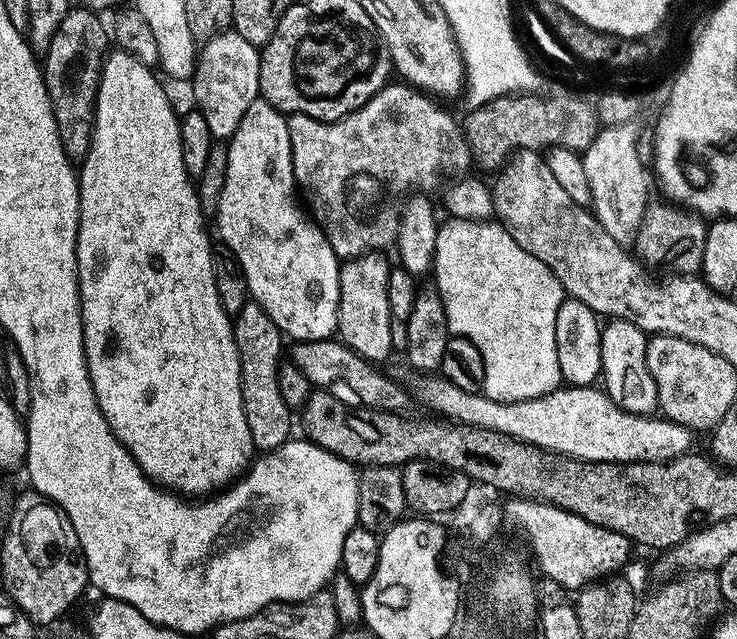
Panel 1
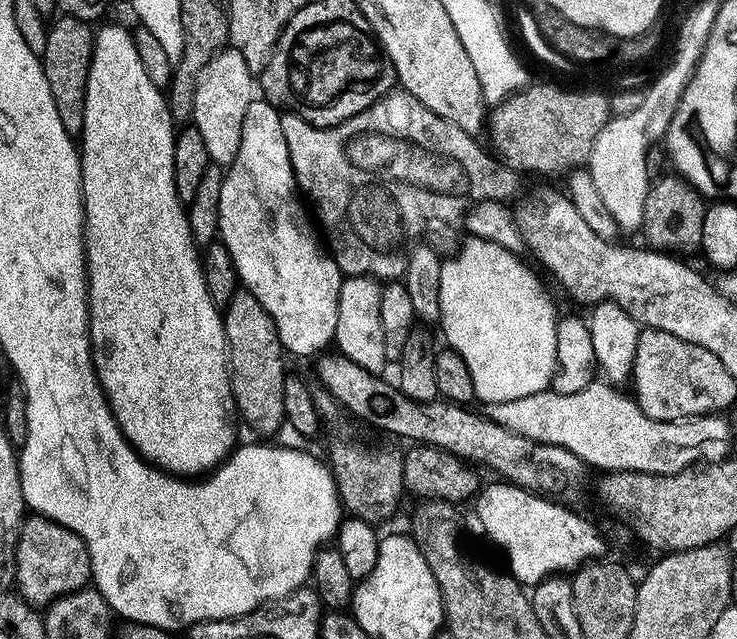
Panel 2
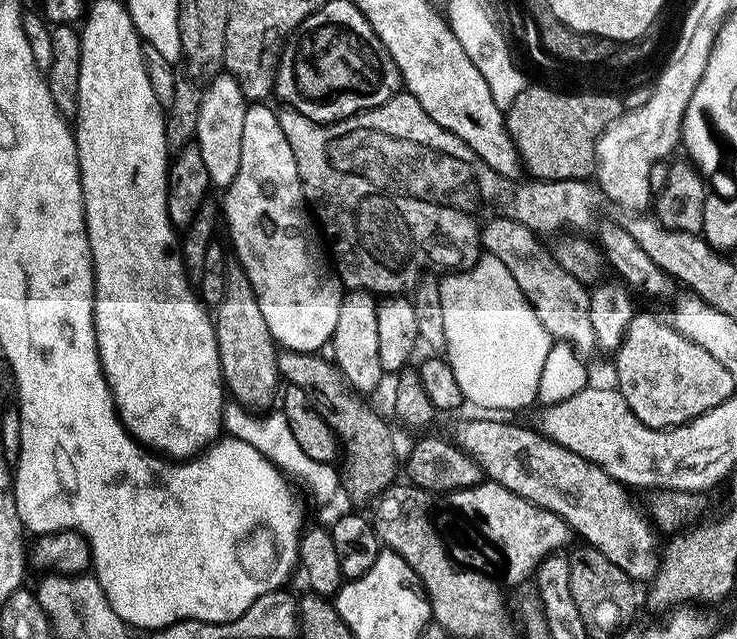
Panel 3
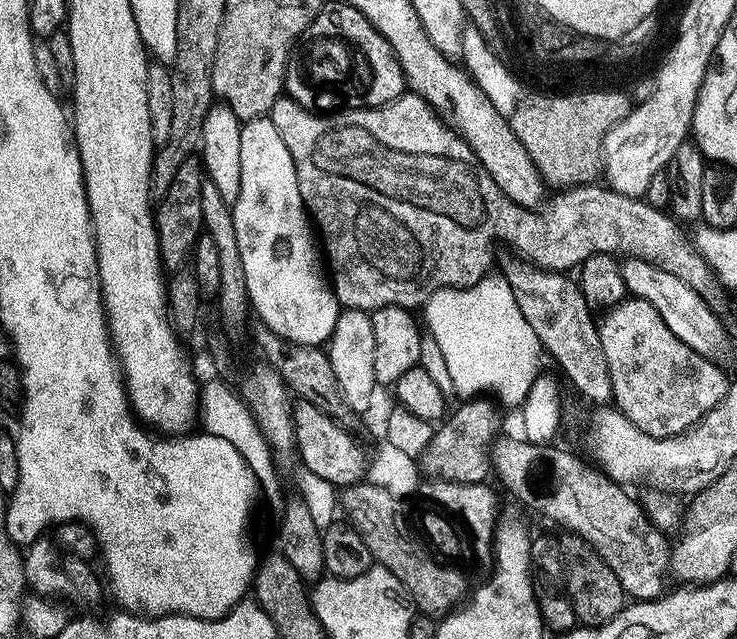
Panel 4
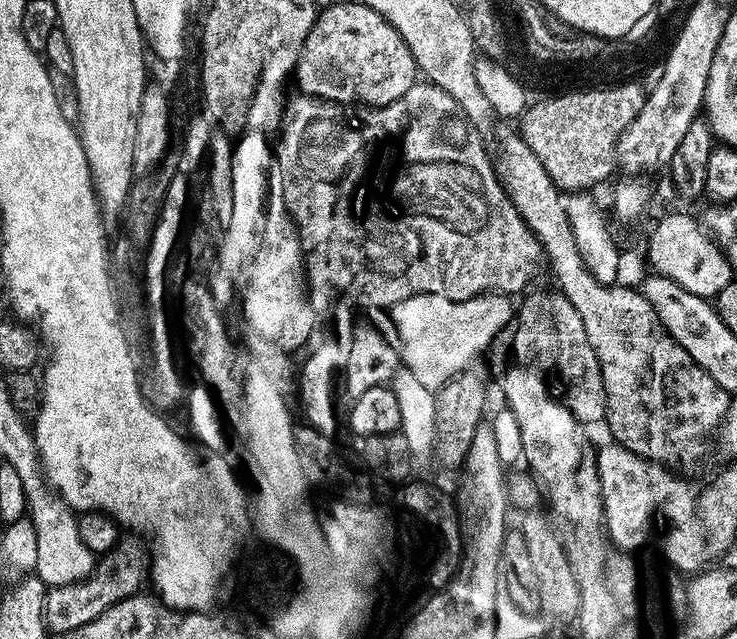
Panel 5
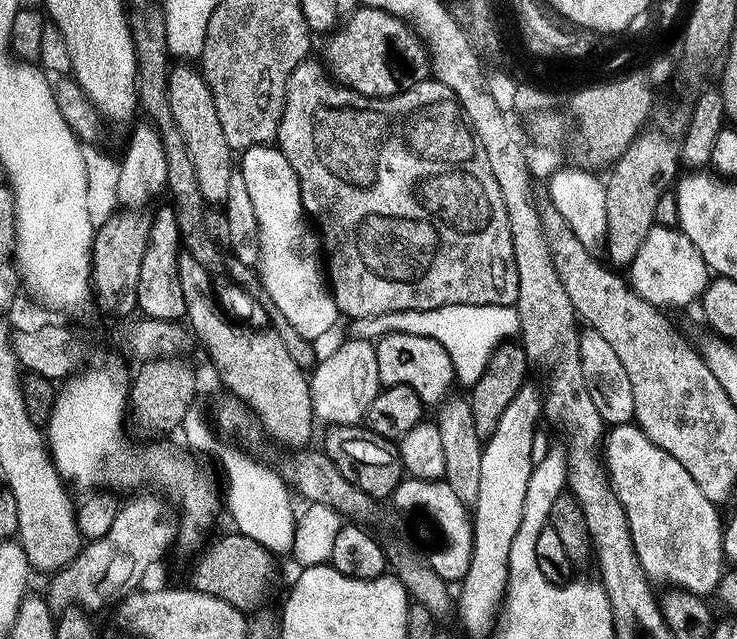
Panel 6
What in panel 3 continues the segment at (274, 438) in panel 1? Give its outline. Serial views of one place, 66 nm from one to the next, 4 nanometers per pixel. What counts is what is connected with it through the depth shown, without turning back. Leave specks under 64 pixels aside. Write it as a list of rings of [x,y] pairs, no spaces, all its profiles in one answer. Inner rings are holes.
[[[234,256],[227,257],[224,273],[225,291],[222,294],[222,302],[218,302],[214,310],[220,375],[224,377],[227,395],[233,401],[260,414],[271,409],[275,405],[272,403],[275,400],[277,403],[278,400],[278,389],[282,384],[276,361],[278,345],[266,326],[266,319],[258,306],[258,298],[255,297],[252,284],[240,261]]]

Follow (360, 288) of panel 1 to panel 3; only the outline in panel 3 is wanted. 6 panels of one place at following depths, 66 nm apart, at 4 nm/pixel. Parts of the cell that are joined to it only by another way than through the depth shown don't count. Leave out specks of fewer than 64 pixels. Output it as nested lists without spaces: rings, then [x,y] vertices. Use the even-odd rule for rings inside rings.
[[[348,290],[343,293],[339,307],[338,326],[330,343],[330,356],[337,368],[357,393],[368,394],[386,376],[382,362],[378,362],[378,310],[377,297],[370,292]]]

